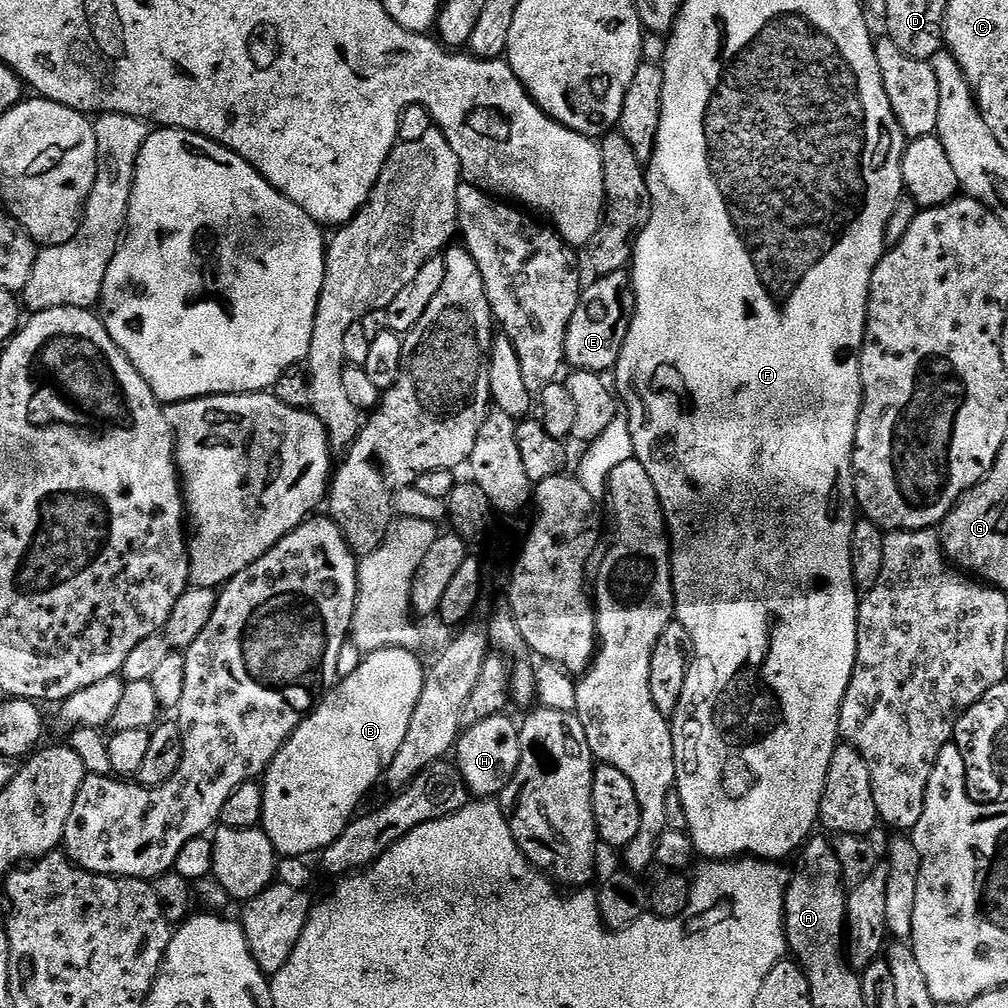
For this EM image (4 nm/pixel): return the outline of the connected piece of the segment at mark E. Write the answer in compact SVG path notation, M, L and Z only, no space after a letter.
M627 271L614 272L605 276L597 276L592 285L585 287L580 294L580 301L574 310L573 317L566 330L564 342L564 359L569 369L578 372L595 372L597 374L611 373L616 367L632 314L636 311L636 295L632 293L632 278Z

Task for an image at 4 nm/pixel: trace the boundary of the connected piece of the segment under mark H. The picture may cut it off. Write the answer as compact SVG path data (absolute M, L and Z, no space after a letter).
M505 714L488 716L485 720L477 720L471 726L465 727L459 734L459 739L454 747L455 767L464 780L464 785L468 787L469 793L476 798L492 798L496 791L508 780L508 775L514 773L520 766L520 733L517 725L512 724L512 720Z

